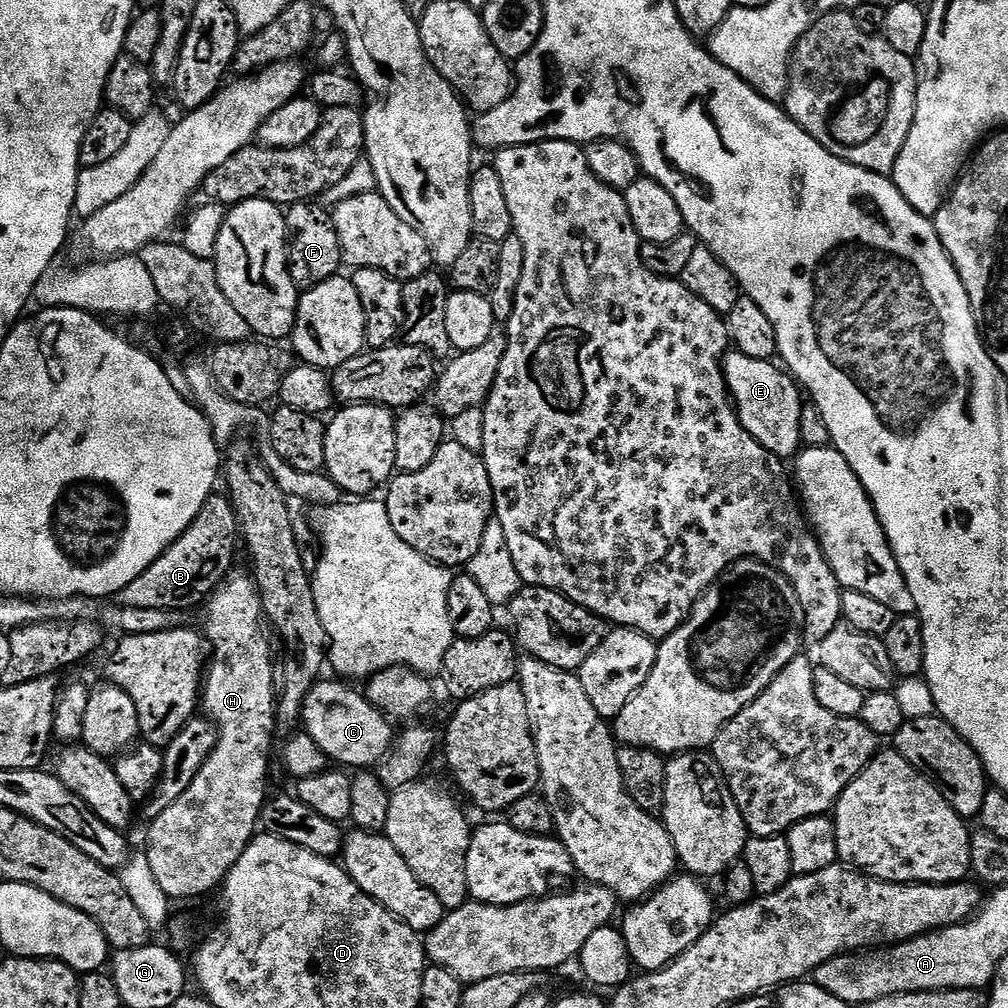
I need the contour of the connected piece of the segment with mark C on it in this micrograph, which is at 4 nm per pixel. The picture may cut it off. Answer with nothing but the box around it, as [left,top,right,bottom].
[302,678,394,770]

